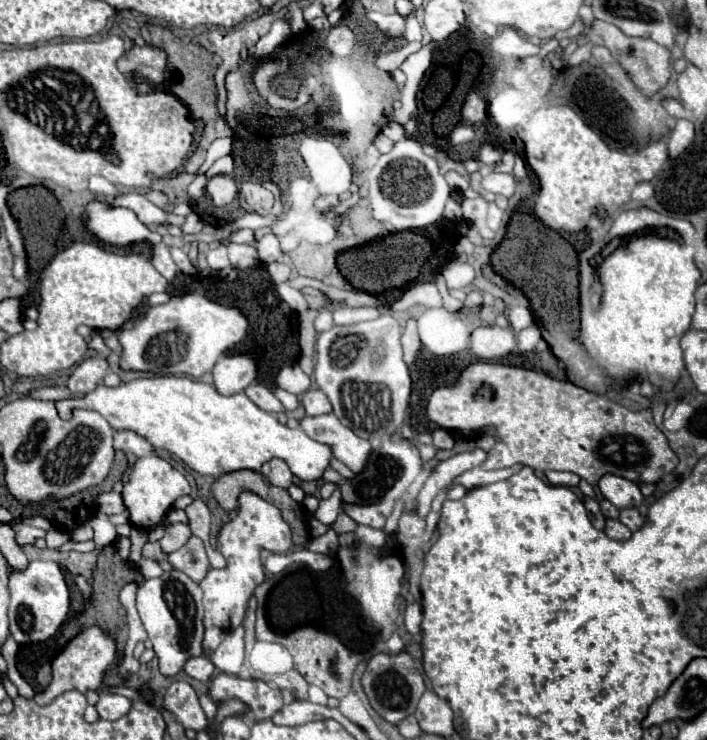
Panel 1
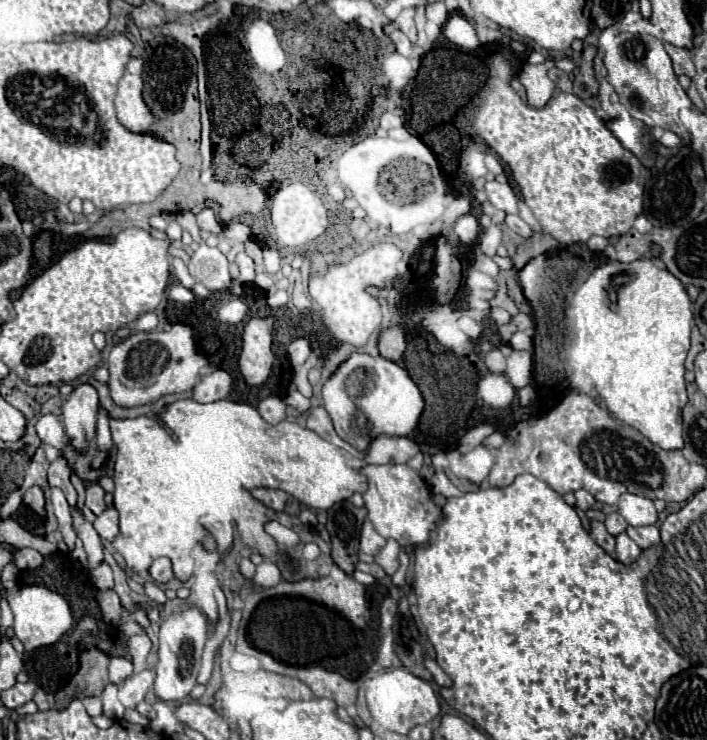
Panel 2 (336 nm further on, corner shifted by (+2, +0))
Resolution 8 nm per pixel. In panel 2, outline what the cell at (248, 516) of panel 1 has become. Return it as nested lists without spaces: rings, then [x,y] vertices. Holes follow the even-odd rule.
[[[268,522],[268,524],[266,524],[266,532],[268,532],[276,542],[286,544],[286,546],[296,546],[296,544],[300,542],[300,538],[298,538],[298,534],[296,534],[294,530],[290,530],[290,528],[286,528],[286,526],[278,524],[278,522]]]

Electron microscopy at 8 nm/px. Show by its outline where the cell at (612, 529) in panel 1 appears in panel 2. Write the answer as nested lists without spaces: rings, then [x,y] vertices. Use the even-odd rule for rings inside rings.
[[[620,534],[616,538],[616,554],[622,564],[634,564],[638,560],[640,552],[642,550],[638,548],[638,544],[634,544],[634,540],[630,540],[628,534]]]

